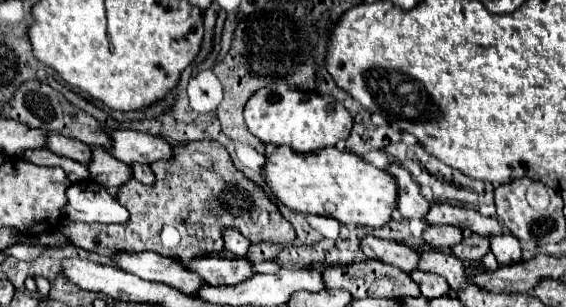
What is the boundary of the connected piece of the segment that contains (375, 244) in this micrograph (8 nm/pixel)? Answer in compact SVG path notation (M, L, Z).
M364 237L362 239L362 253L370 259L378 259L382 263L390 263L400 267L404 273L412 273L418 269L420 253L410 249L408 245L378 239L378 237Z

